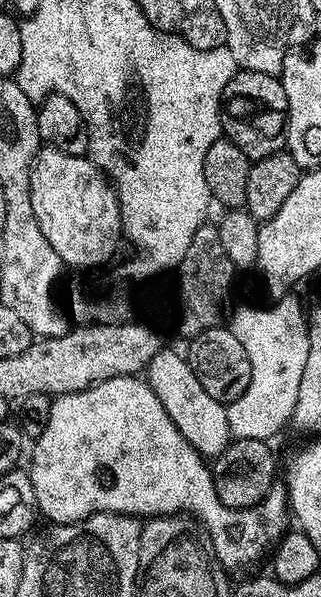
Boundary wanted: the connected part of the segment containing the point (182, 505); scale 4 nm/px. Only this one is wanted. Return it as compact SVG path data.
M133 376L130 378L115 378L106 380L102 384L92 386L89 390L74 392L73 394L61 394L55 399L50 408L49 422L45 426L40 438L37 438L32 450L32 470L27 471L28 479L32 482L34 496L36 497L36 508L41 515L44 514L49 518L52 524L67 524L69 522L81 522L83 518L89 518L92 514L131 514L133 516L159 516L162 514L186 514L196 519L203 526L204 531L210 536L214 552L218 556L221 567L225 571L244 570L247 566L256 566L260 561L267 559L280 539L284 537L290 526L290 509L288 502L288 492L283 485L273 486L272 491L257 504L245 510L235 510L226 508L222 500L218 500L218 492L214 488L212 471L209 463L203 458L198 451L174 428L174 420L162 408L162 400L154 396L154 392L149 388L147 381L143 377Z

